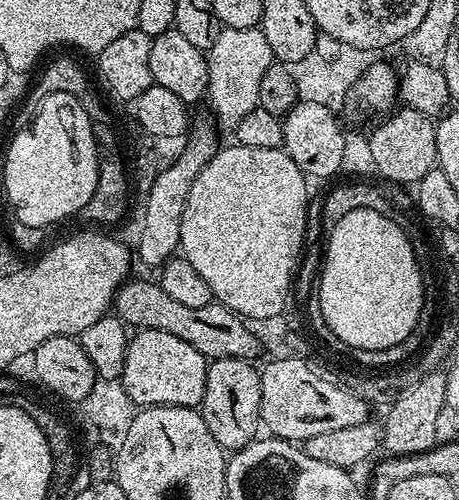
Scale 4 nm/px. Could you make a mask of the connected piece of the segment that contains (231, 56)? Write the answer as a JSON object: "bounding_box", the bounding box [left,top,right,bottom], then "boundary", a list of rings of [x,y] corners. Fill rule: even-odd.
{"bounding_box":[206,27,275,129],"boundary":[[[261,27],[245,28],[244,30],[222,28],[216,38],[216,42],[212,42],[212,46],[206,52],[206,61],[208,62],[206,96],[208,101],[210,100],[211,110],[214,111],[212,113],[213,119],[219,129],[237,129],[240,118],[244,118],[244,114],[248,114],[253,108],[258,107],[260,81],[264,78],[264,73],[268,70],[268,66],[275,63],[272,46],[268,46],[268,38],[264,38]]]}

